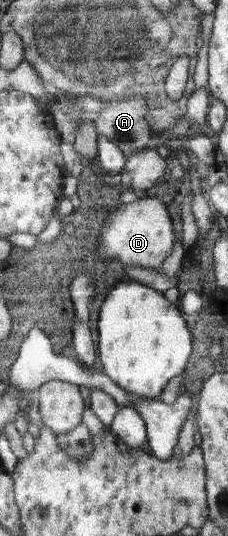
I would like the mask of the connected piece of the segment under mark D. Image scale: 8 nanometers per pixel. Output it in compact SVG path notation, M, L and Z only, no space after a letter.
M150 194L135 202L119 204L108 214L98 245L100 259L116 259L124 265L137 265L162 271L163 264L175 253L176 233L166 205Z

